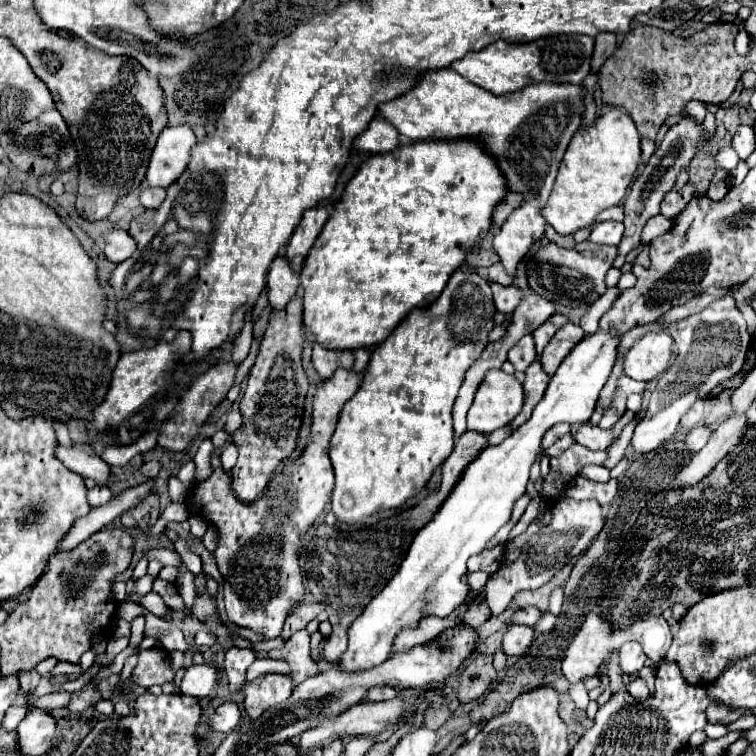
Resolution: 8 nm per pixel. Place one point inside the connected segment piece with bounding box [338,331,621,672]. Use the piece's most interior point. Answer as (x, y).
(432, 574)

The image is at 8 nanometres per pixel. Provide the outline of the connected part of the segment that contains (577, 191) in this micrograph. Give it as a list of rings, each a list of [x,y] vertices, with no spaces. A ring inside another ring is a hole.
[[[611,109],[609,113],[599,115],[595,125],[573,135],[561,161],[551,197],[541,211],[543,217],[559,235],[571,235],[583,227],[595,225],[595,219],[603,209],[621,203],[637,175],[639,161],[641,135],[633,125],[633,119],[621,109]]]

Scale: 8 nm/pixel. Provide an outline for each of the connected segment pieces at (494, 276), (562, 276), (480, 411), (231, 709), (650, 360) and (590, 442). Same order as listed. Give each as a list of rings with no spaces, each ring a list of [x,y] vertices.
[[[495,263],[489,267],[489,281],[497,281],[501,285],[513,285],[513,279],[505,273],[501,263]]]
[[[591,241],[577,243],[575,249],[561,249],[555,243],[539,249],[533,259],[527,263],[527,279],[535,293],[563,307],[589,307],[605,291],[605,275],[613,267],[617,257],[617,247],[593,245]]]
[[[501,369],[487,371],[475,393],[475,401],[467,413],[467,429],[483,435],[511,423],[525,403],[523,385]]]
[[[225,701],[223,705],[217,707],[217,713],[215,717],[209,721],[213,725],[215,731],[221,731],[221,733],[231,733],[241,721],[241,709],[235,701]]]
[[[665,331],[647,333],[623,357],[625,375],[637,381],[653,381],[657,375],[669,369],[673,343],[673,337],[669,337],[669,333]]]
[[[625,411],[625,415],[617,421],[617,425],[613,429],[599,429],[595,425],[581,425],[575,433],[575,441],[589,447],[589,449],[599,449],[599,451],[605,451],[609,449],[609,445],[613,445],[613,441],[617,441],[617,437],[621,435],[621,429],[633,421],[635,413],[633,411]]]

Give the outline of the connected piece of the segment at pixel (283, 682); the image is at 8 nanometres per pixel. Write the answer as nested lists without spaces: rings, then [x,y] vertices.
[[[267,673],[245,687],[245,711],[251,719],[261,717],[265,709],[285,703],[293,693],[293,683],[287,675]]]

